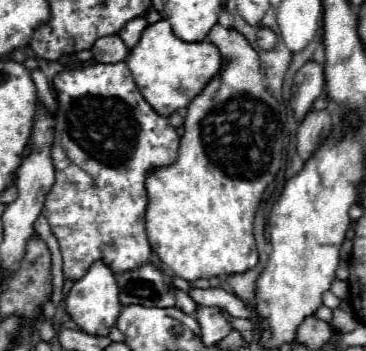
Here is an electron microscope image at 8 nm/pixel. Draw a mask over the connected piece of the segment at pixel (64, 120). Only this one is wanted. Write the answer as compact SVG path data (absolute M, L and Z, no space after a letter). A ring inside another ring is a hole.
M124 61L112 65L80 65L62 71L54 77L54 89L58 95L58 113L51 156L56 169L56 183L46 197L42 215L50 221L52 233L58 239L64 259L64 279L78 281L88 273L94 261L104 261L114 275L134 271L150 261L150 245L144 229L148 203L144 181L154 169L176 161L176 129L144 101Z

